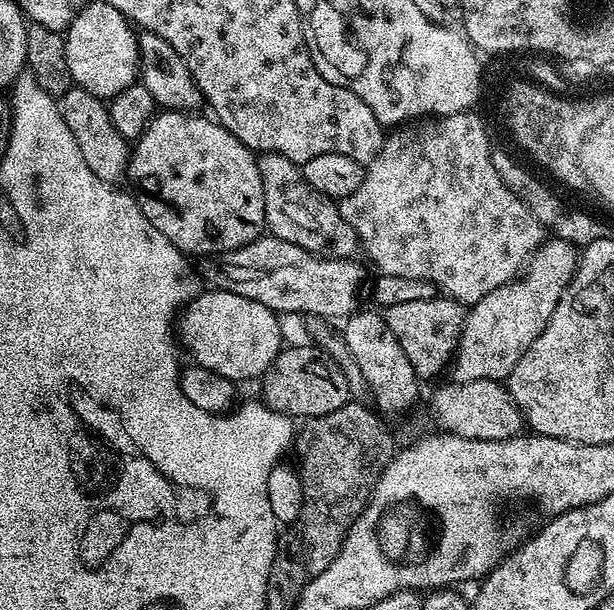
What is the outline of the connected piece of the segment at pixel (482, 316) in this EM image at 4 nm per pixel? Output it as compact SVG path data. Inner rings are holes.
M556 238L546 239L529 257L516 280L511 280L508 284L491 290L491 294L484 296L478 304L472 305L465 313L465 324L461 327L459 339L455 344L457 357L453 360L452 383L462 384L476 380L508 381L511 370L515 370L519 358L523 358L531 342L535 342L535 338L543 334L551 314L555 314L555 306L559 306L559 298L565 293L575 274L578 259L579 252L576 247Z

